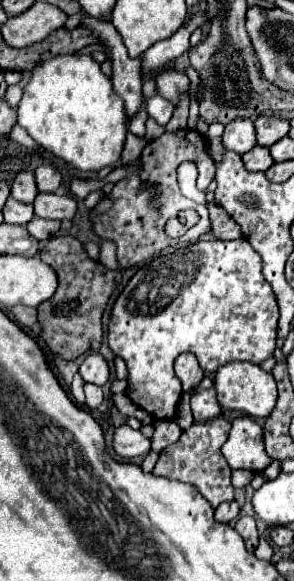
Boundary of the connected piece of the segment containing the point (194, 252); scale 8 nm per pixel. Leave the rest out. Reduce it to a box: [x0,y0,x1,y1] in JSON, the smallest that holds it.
[108,239,278,419]

